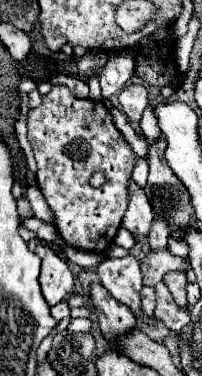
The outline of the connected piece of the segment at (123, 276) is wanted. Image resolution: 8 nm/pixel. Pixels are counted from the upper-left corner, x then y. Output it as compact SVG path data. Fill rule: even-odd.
M133 256L105 258L97 266L97 274L99 274L103 288L111 296L115 296L115 300L119 300L127 308L131 308L137 322L143 322L147 326L155 326L155 322L157 322L155 316L147 316L141 310L143 284L141 284L141 268L139 268L137 258L133 258Z

